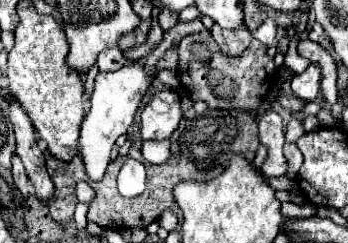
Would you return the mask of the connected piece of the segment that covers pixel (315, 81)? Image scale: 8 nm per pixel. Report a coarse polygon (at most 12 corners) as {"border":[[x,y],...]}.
{"border":[[309,65],[291,79],[293,93],[303,101],[319,95],[319,67]]}

